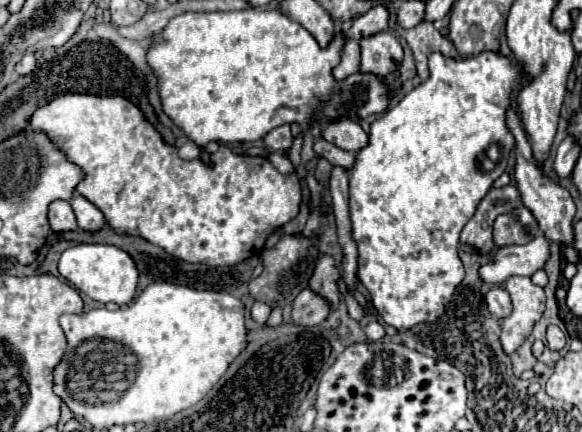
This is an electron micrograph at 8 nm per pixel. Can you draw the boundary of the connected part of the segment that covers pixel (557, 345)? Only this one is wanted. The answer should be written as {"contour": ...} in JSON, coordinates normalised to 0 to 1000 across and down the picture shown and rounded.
{"contour":[[[942,757],[942,775],[938,775],[938,785],[942,785],[942,803],[945,803],[945,813],[962,813],[962,808],[969,808],[969,799],[973,799],[973,780],[969,780],[969,771],[959,762],[959,757]]]}

